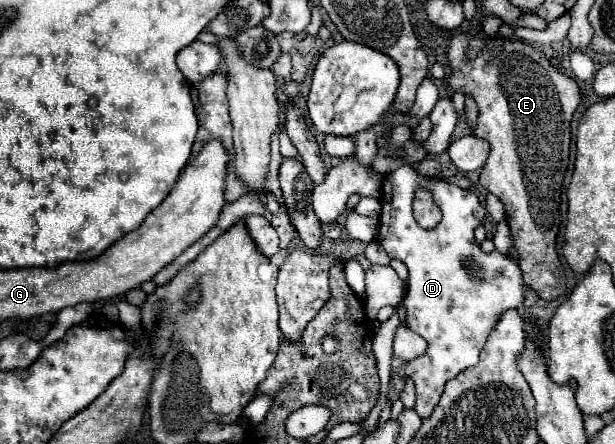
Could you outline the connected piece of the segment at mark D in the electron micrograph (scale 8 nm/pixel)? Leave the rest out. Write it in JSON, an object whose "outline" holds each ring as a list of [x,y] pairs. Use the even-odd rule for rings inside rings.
{"outline":[[[403,165],[383,177],[381,185],[381,217],[379,245],[391,259],[399,259],[409,269],[407,279],[407,327],[427,341],[427,351],[417,361],[405,363],[403,371],[415,381],[415,411],[429,417],[443,387],[463,369],[477,365],[479,351],[497,319],[507,309],[517,309],[523,301],[521,269],[513,259],[497,251],[483,253],[475,243],[475,227],[485,219],[475,193],[441,179],[429,179]],[[417,189],[433,193],[433,201],[443,213],[435,229],[421,229],[411,213]]]}

